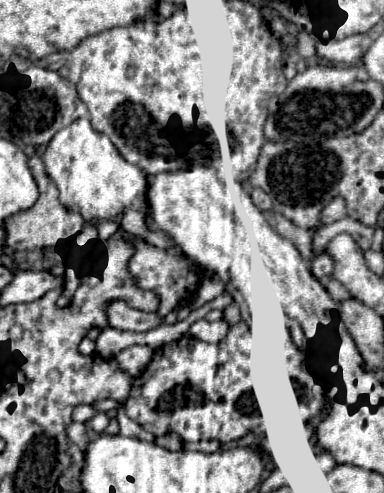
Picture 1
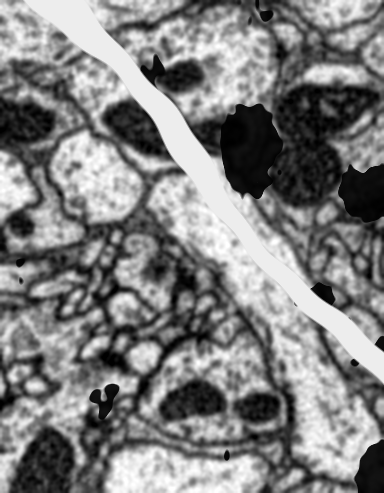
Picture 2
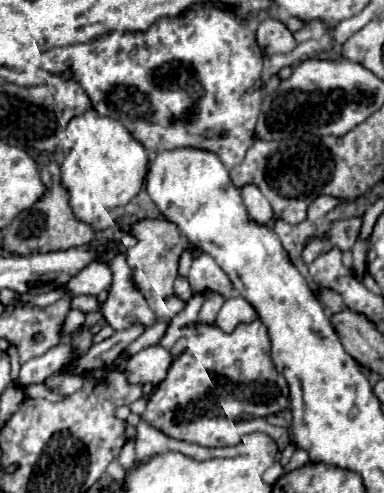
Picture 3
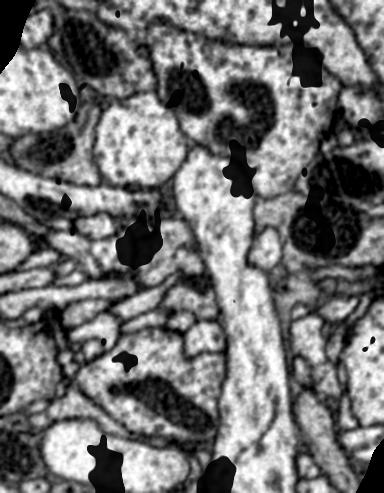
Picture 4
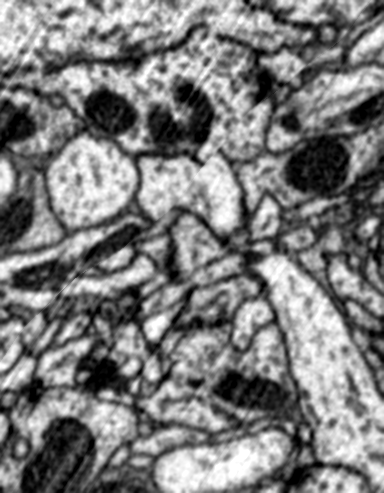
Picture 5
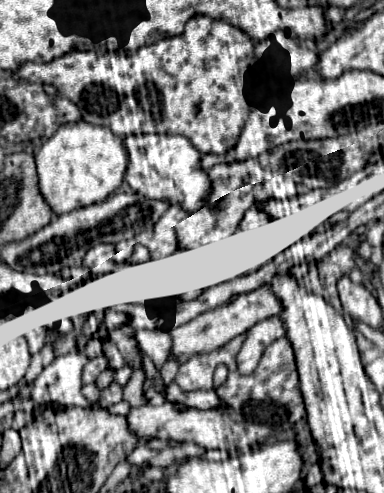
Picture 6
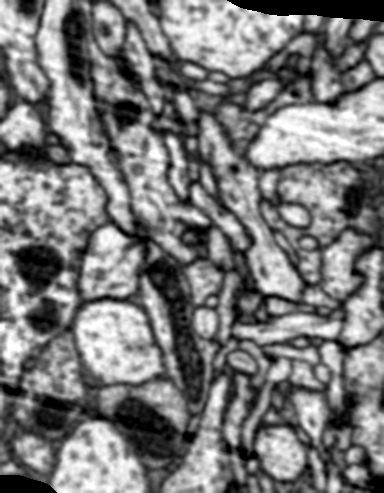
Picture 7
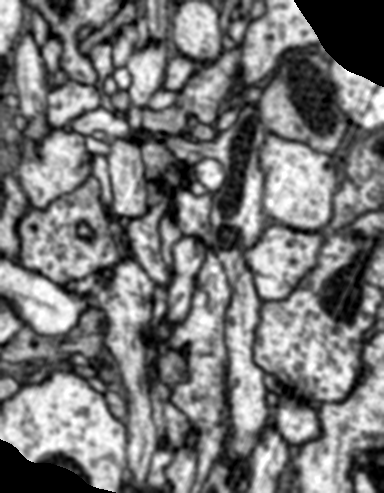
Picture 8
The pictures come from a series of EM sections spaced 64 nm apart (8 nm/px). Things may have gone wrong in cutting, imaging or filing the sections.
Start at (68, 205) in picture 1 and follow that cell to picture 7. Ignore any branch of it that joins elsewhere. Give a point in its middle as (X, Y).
(114, 337)

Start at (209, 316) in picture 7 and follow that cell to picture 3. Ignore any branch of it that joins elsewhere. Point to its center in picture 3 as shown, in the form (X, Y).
(97, 277)

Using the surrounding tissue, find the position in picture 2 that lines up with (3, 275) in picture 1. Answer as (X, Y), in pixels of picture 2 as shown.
(10, 280)

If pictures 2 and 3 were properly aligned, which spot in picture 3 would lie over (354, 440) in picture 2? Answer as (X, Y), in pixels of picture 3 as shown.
(358, 424)

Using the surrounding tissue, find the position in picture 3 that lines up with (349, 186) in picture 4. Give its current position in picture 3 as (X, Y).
(306, 118)

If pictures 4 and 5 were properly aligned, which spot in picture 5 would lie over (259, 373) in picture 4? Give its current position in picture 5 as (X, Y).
(313, 326)

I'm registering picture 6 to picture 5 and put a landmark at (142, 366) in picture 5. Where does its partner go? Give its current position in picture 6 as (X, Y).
(148, 380)

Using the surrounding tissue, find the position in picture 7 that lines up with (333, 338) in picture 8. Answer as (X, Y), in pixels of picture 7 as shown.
(26, 222)

